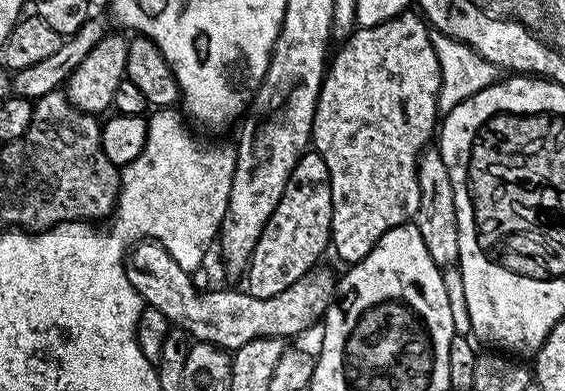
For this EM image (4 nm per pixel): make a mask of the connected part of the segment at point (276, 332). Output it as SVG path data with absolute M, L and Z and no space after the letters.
M154 241L134 244L125 266L133 289L143 298L146 306L165 313L168 324L175 326L176 323L180 327L176 328L192 340L214 343L228 353L234 353L241 349L241 345L249 345L249 341L258 339L287 341L290 335L299 335L314 323L316 326L326 315L337 290L336 276L331 276L323 265L319 265L289 285L285 293L277 293L277 297L268 299L253 297L246 289L198 291L194 281L187 276L190 275L188 268L177 265L175 258Z

